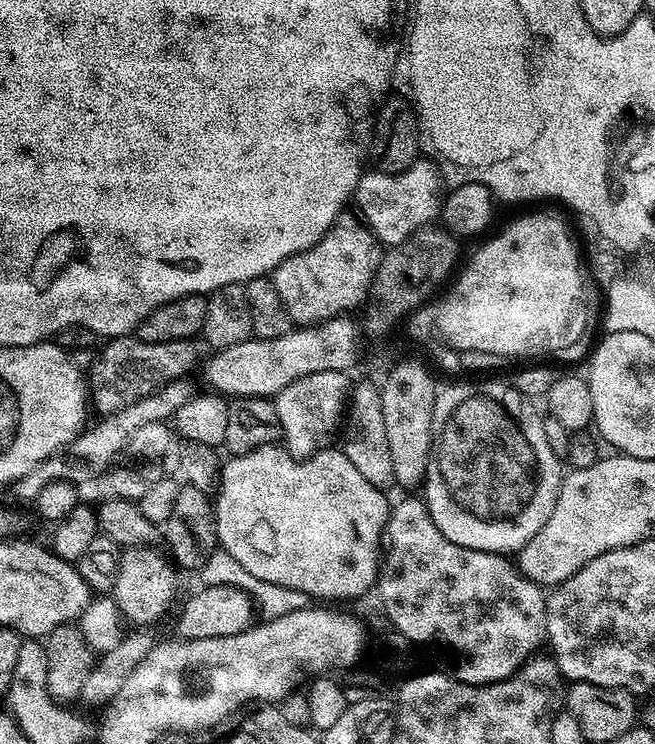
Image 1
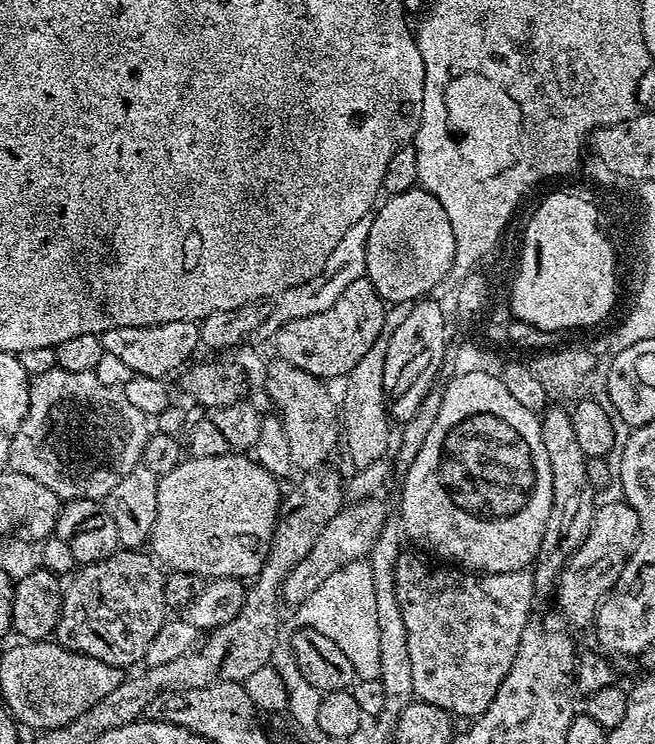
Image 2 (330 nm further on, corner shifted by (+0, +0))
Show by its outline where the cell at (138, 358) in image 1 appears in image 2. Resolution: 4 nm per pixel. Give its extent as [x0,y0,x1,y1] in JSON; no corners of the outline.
[8,368,150,501]

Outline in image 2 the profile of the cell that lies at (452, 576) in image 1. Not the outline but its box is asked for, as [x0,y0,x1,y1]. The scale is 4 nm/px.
[394,550,538,718]

